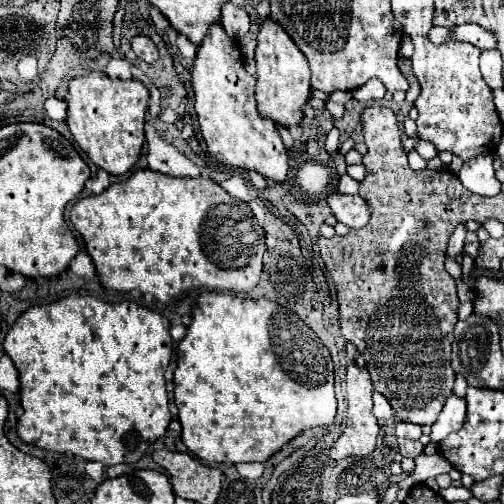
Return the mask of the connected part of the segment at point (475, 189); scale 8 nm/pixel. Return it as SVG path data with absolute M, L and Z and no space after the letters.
M490 154L468 160L458 172L458 178L464 184L464 188L468 188L472 194L496 196L500 192L500 182L494 176Z

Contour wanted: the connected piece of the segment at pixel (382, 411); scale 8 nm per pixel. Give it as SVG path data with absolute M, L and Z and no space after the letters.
M374 392L372 400L374 400L374 410L372 410L372 412L374 412L374 416L376 416L378 420L390 420L390 418L394 416L394 412L392 412L388 400L386 400L382 394Z

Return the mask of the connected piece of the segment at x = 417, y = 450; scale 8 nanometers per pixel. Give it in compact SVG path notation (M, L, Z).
M398 438L398 448L400 448L400 454L406 458L416 458L424 450L420 440L406 440L406 438Z

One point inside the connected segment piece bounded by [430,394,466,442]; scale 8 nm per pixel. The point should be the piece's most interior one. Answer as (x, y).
(453, 414)

